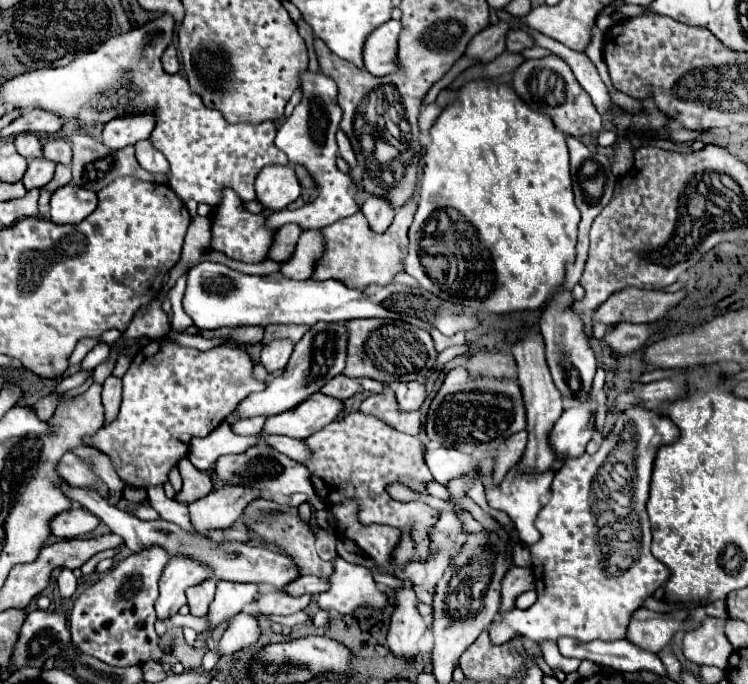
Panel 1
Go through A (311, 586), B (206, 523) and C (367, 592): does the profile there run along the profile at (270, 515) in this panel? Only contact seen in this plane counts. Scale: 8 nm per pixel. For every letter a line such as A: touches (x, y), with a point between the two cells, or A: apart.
A: touches (314, 574)
B: touches (246, 506)
C: touches (333, 569)

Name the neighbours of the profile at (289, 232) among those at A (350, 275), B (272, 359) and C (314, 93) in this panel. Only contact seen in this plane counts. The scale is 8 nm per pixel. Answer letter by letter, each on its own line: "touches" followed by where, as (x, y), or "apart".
A: apart
B: apart
C: touches (294, 223)

